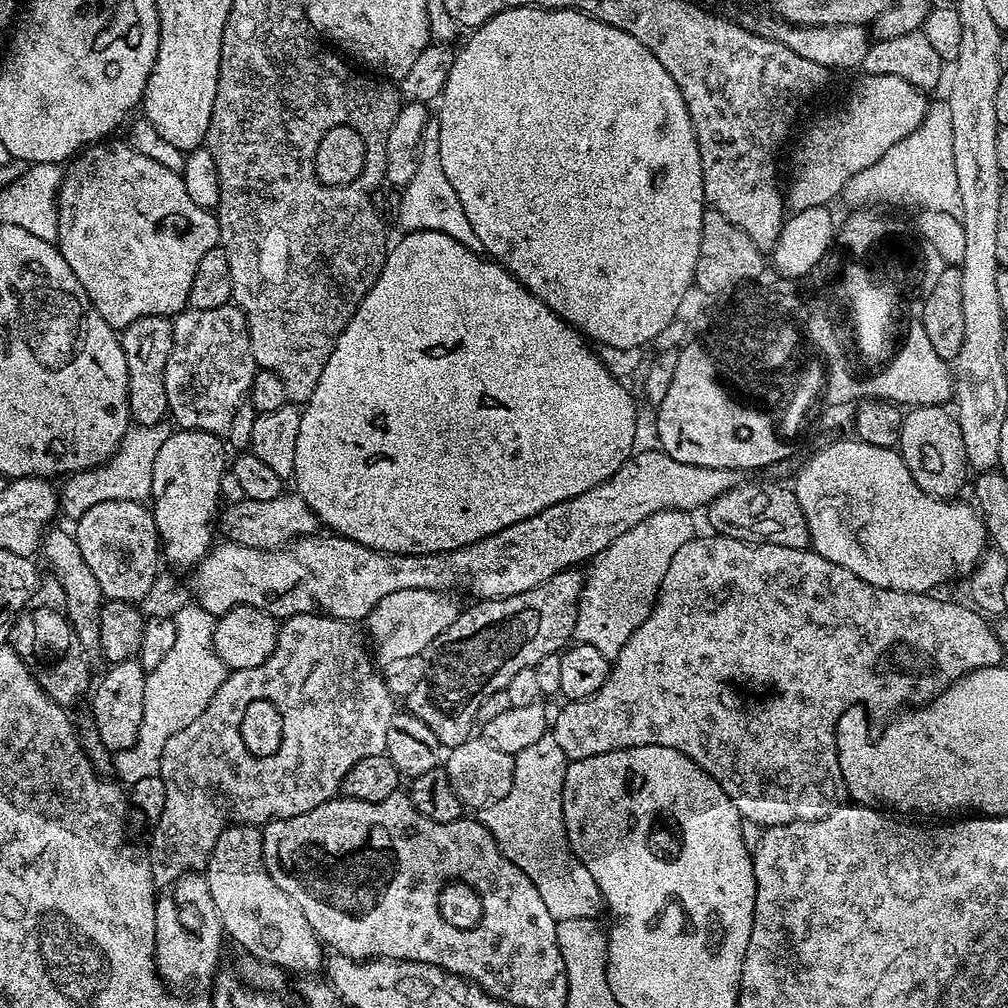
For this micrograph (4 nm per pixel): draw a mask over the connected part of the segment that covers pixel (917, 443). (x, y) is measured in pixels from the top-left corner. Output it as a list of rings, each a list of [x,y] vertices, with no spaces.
[[[925,404],[905,411],[903,417],[898,451],[914,482],[918,482],[926,494],[936,496],[939,500],[959,497],[968,476],[970,480],[970,469],[966,446],[962,446],[962,430],[955,415],[947,407]]]

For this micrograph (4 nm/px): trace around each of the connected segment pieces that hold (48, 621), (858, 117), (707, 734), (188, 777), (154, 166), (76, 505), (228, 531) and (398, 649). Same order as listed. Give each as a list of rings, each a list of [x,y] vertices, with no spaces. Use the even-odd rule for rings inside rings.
[[[55,578],[47,579],[37,583],[32,597],[28,599],[28,607],[16,617],[10,633],[10,646],[20,655],[22,662],[27,664],[32,677],[39,682],[44,693],[55,704],[69,706],[84,691],[89,691],[93,680],[88,673],[89,657],[82,642],[78,642],[78,634],[68,617],[66,590],[62,590]]]
[[[861,75],[859,79],[844,108],[822,117],[805,134],[792,168],[792,181],[786,184],[786,204],[792,212],[831,205],[858,170],[874,166],[890,146],[902,142],[924,121],[930,100],[921,89],[902,82],[902,78]]]
[[[693,535],[692,540],[686,542],[686,546],[681,546],[674,558],[670,558],[670,570],[666,570],[659,597],[652,605],[652,613],[642,622],[642,626],[638,626],[638,630],[634,630],[634,634],[630,634],[626,646],[622,646],[620,655],[609,667],[608,677],[599,692],[581,700],[567,701],[557,716],[555,713],[550,734],[554,742],[562,746],[562,754],[566,754],[569,761],[594,758],[594,754],[606,754],[623,748],[670,746],[686,754],[686,758],[702,766],[706,774],[716,779],[744,820],[758,823],[765,829],[799,820],[826,818],[826,814],[834,811],[838,802],[846,796],[846,785],[840,769],[840,751],[836,749],[836,723],[841,714],[860,704],[869,704],[872,708],[900,709],[905,707],[904,703],[923,706],[942,696],[956,680],[967,677],[970,672],[979,672],[989,664],[1000,664],[1003,656],[1006,656],[1005,648],[996,637],[995,627],[967,603],[939,600],[936,594],[899,592],[870,586],[870,582],[862,582],[858,574],[850,574],[850,570],[808,548],[747,544],[738,538],[707,535]]]
[[[298,614],[287,617],[279,625],[280,633],[276,639],[276,645],[270,656],[266,658],[266,662],[262,662],[262,666],[254,666],[246,670],[229,671],[222,684],[218,686],[214,696],[210,698],[210,704],[202,710],[202,714],[198,714],[198,718],[194,718],[194,722],[190,722],[190,726],[178,730],[178,734],[174,734],[172,738],[167,740],[166,746],[162,750],[158,773],[166,786],[166,806],[162,806],[162,818],[158,818],[158,822],[151,829],[152,841],[146,844],[148,860],[152,863],[152,876],[156,879],[157,885],[170,886],[187,872],[203,869],[214,850],[214,842],[218,842],[218,834],[222,834],[222,830],[228,825],[255,824],[263,826],[269,820],[281,820],[314,810],[326,803],[327,800],[333,799],[341,791],[346,774],[350,774],[350,770],[355,764],[362,762],[362,758],[385,755],[386,729],[390,727],[390,718],[394,714],[394,707],[392,708],[394,697],[389,692],[388,685],[384,683],[383,675],[378,671],[378,668],[376,672],[375,666],[372,665],[373,657],[370,652],[370,657],[368,657],[368,652],[364,649],[364,640],[356,633],[356,628],[355,623],[347,620],[336,620],[332,616]],[[255,700],[274,702],[278,714],[282,714],[282,742],[278,746],[278,750],[269,756],[250,754],[250,750],[246,750],[246,742],[242,742],[242,734],[240,733],[242,714],[246,714],[246,706],[250,706],[250,702]]]
[[[97,142],[88,145],[67,165],[64,180],[60,184],[60,193],[56,196],[58,234],[54,243],[60,249],[62,258],[66,258],[66,266],[70,266],[70,270],[74,270],[74,278],[78,278],[78,282],[82,282],[94,310],[98,310],[98,314],[102,314],[102,318],[106,318],[106,322],[111,328],[123,330],[129,328],[134,322],[138,322],[138,318],[150,318],[151,316],[172,318],[177,312],[182,312],[188,307],[190,286],[194,282],[194,270],[198,270],[198,262],[202,262],[202,257],[211,248],[219,245],[220,228],[216,224],[215,215],[209,209],[197,206],[190,199],[190,194],[186,194],[186,186],[181,173],[167,169],[166,166],[162,166],[153,158],[140,154],[128,142],[123,142],[123,144],[108,143],[112,142]]]
[[[143,425],[131,427],[122,442],[116,448],[116,452],[112,455],[107,463],[100,465],[94,469],[88,469],[82,472],[75,472],[69,475],[63,481],[63,488],[58,492],[58,506],[61,513],[70,519],[70,522],[80,520],[87,510],[96,506],[101,502],[108,501],[138,501],[142,502],[151,497],[153,488],[153,462],[156,457],[157,450],[162,446],[162,442],[169,436],[171,429],[165,426]]]
[[[285,494],[270,498],[270,502],[239,500],[237,504],[225,503],[218,516],[218,532],[225,541],[251,548],[282,548],[285,544],[313,535],[318,521],[310,506],[301,496]]]
[[[430,589],[398,590],[398,594],[386,594],[386,598],[374,606],[371,616],[366,620],[366,625],[372,631],[372,640],[376,643],[375,655],[388,660],[384,662],[394,662],[398,658],[427,653],[427,648],[432,643],[435,645],[445,635],[443,632],[458,620],[458,608],[452,605],[450,597],[444,595],[448,594]]]

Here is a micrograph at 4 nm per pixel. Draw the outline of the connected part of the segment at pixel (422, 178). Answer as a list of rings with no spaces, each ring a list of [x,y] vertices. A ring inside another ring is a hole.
[[[436,126],[424,129],[418,170],[414,170],[414,178],[410,178],[401,191],[404,192],[400,196],[401,229],[404,232],[436,230],[438,234],[450,234],[450,238],[462,242],[462,246],[479,249],[478,234],[474,234],[474,226],[470,226],[470,218],[466,218],[466,210],[462,210],[462,202],[458,202],[458,194],[454,194],[454,186],[450,186],[450,178],[446,178],[446,170],[442,170],[442,158],[438,154],[439,133]]]

